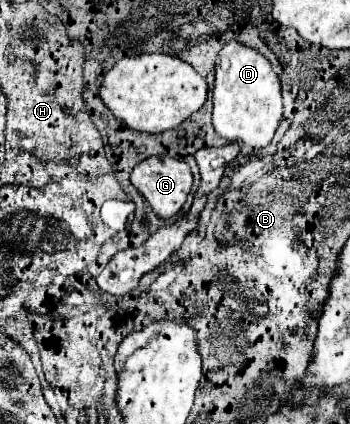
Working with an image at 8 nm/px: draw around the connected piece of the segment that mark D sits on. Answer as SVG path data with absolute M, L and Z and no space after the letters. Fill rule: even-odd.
M228 41L216 61L214 81L214 129L226 141L240 141L254 149L270 145L274 131L282 119L282 95L280 75L272 69L272 63L256 49Z

